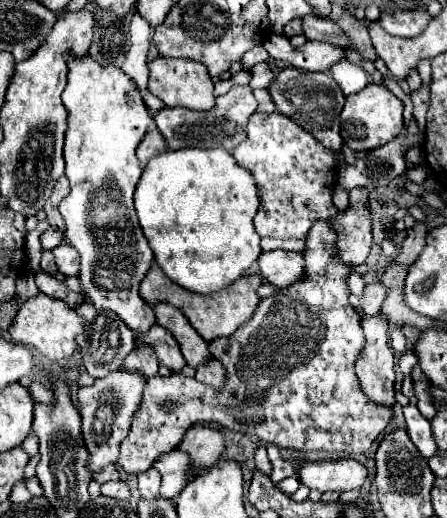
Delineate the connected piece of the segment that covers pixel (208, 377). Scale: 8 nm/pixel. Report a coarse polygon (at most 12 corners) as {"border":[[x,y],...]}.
{"border":[[214,358],[198,367],[195,379],[216,389],[226,385],[225,370]]}

